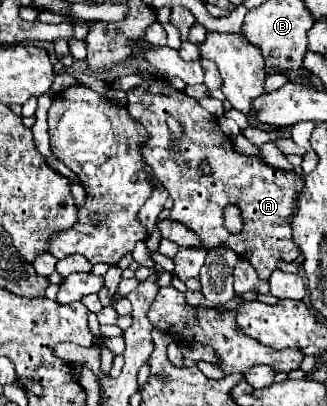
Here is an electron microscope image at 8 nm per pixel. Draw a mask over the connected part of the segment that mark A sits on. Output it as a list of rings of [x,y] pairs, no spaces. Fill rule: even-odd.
[[[137,70],[137,74],[141,76],[141,84],[131,88],[127,92],[127,110],[133,116],[135,122],[139,122],[149,133],[148,141],[141,148],[143,154],[143,162],[149,164],[154,176],[159,178],[159,182],[167,188],[169,196],[173,198],[173,208],[171,208],[171,218],[185,224],[189,230],[193,230],[203,248],[209,246],[221,246],[221,244],[229,244],[231,250],[235,250],[241,258],[247,258],[253,268],[257,270],[257,274],[267,280],[269,274],[277,268],[279,260],[287,260],[293,262],[301,252],[297,250],[293,236],[291,236],[291,224],[289,218],[291,214],[297,210],[297,194],[305,188],[305,180],[301,174],[297,174],[295,170],[287,172],[287,170],[277,170],[267,166],[261,158],[253,158],[253,156],[245,156],[237,150],[233,150],[231,140],[219,130],[219,122],[213,114],[209,114],[199,100],[187,96],[181,90],[175,90],[165,78],[157,78],[147,70]],[[167,118],[175,118],[181,126],[183,126],[183,136],[179,140],[179,146],[175,148],[171,145],[171,132],[167,126]],[[207,158],[211,164],[211,174],[203,176],[199,170],[201,160]],[[229,204],[237,204],[241,210],[241,220],[243,220],[243,230],[239,234],[229,234],[229,230],[225,228],[225,206]]]

